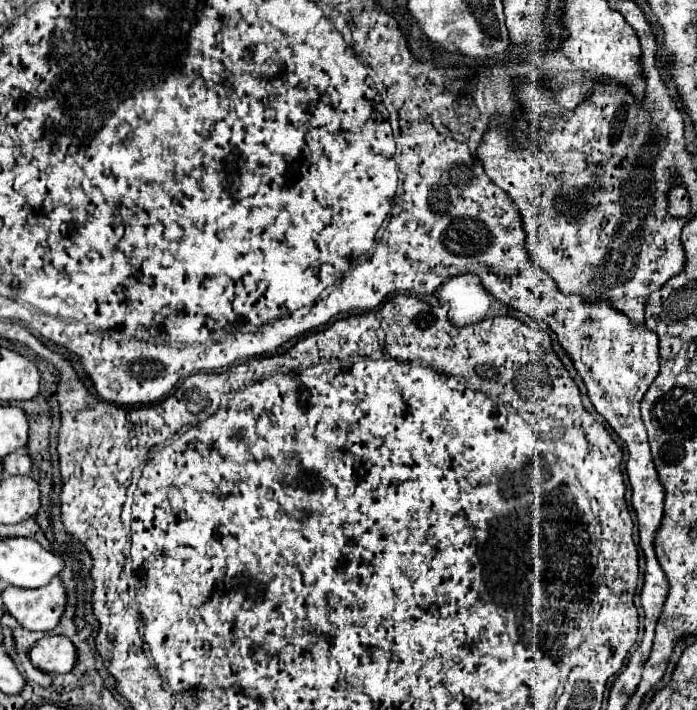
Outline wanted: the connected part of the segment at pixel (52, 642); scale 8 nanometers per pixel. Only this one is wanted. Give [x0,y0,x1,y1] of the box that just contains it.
[29,636,75,674]

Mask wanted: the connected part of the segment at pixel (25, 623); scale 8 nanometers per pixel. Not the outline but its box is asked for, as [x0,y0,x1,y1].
[3,578,65,630]

